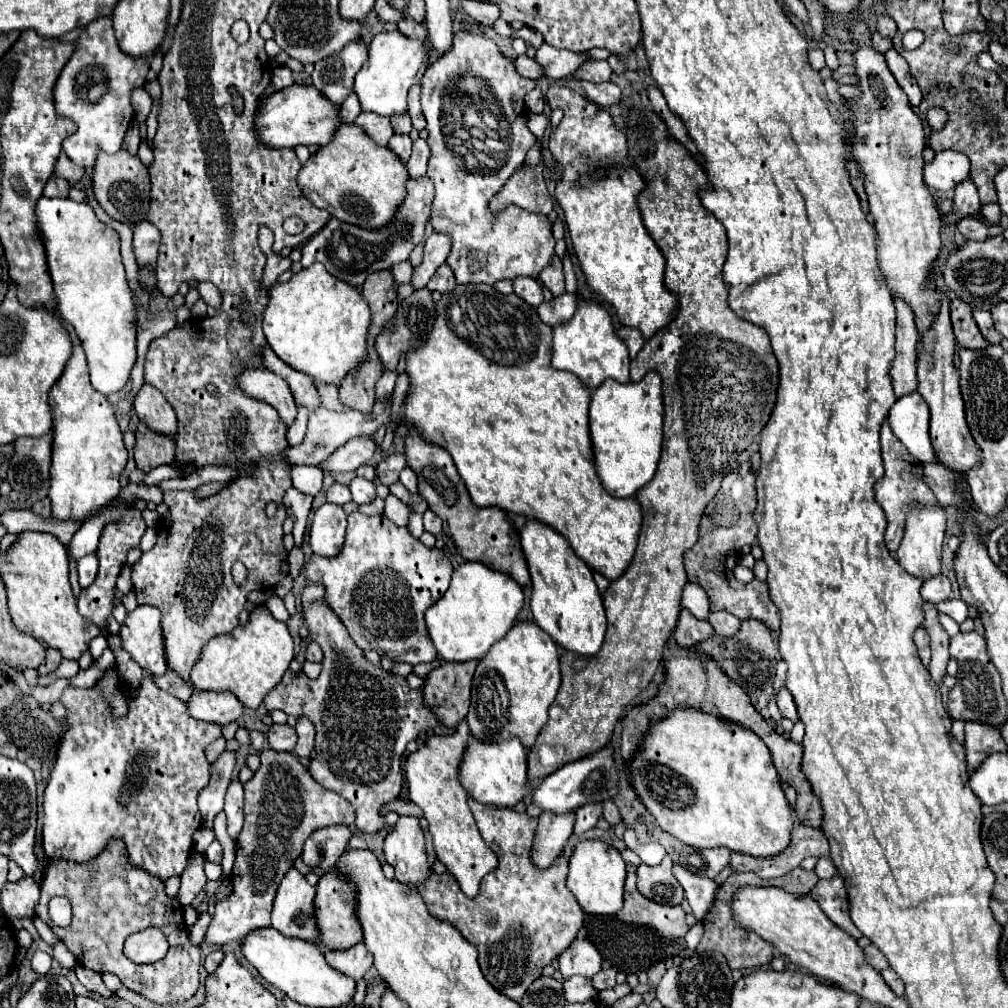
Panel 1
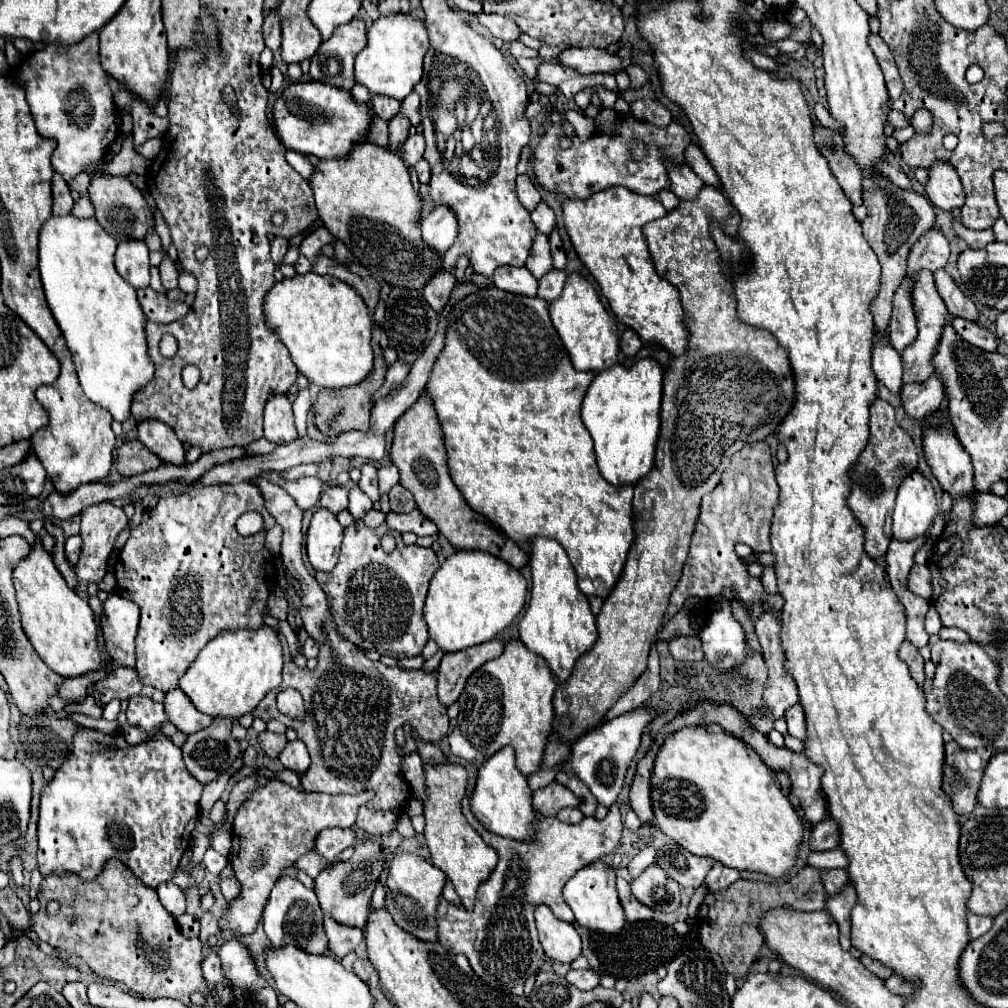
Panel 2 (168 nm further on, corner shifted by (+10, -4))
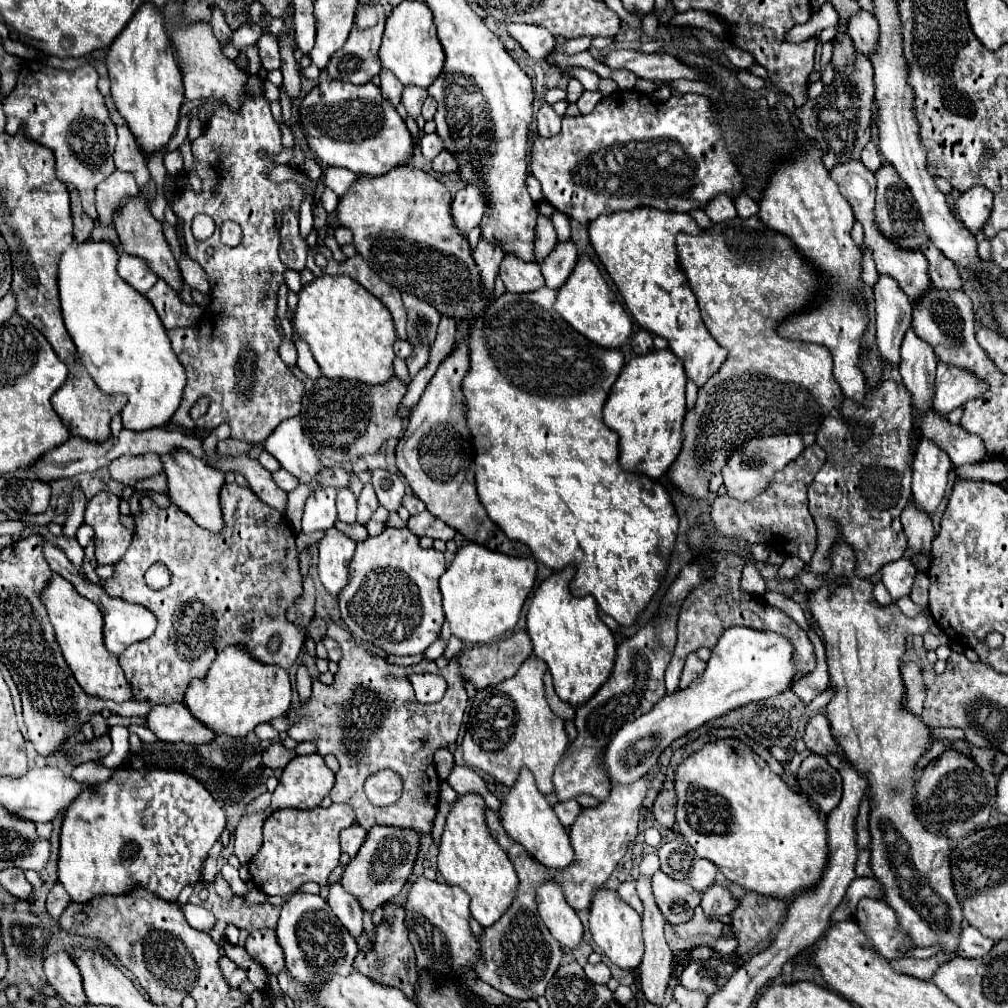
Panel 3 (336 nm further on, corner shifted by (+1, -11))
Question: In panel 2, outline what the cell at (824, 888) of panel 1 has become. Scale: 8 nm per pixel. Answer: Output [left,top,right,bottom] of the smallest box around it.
[826,884,856,950]

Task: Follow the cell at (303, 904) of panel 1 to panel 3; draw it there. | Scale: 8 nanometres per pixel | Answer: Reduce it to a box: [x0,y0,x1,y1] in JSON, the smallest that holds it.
[277,893,357,991]

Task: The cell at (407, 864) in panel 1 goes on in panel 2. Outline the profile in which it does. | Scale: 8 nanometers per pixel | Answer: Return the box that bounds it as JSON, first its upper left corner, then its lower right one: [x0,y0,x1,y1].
[386,850,446,940]

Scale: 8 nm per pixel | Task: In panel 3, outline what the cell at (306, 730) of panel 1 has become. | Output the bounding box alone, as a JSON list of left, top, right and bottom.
[271,753,335,809]

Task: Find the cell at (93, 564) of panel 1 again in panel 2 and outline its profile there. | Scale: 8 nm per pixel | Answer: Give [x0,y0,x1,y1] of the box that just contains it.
[66,536,82,566]

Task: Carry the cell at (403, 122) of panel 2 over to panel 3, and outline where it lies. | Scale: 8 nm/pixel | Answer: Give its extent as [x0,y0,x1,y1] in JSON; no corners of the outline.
[403,85,427,117]

